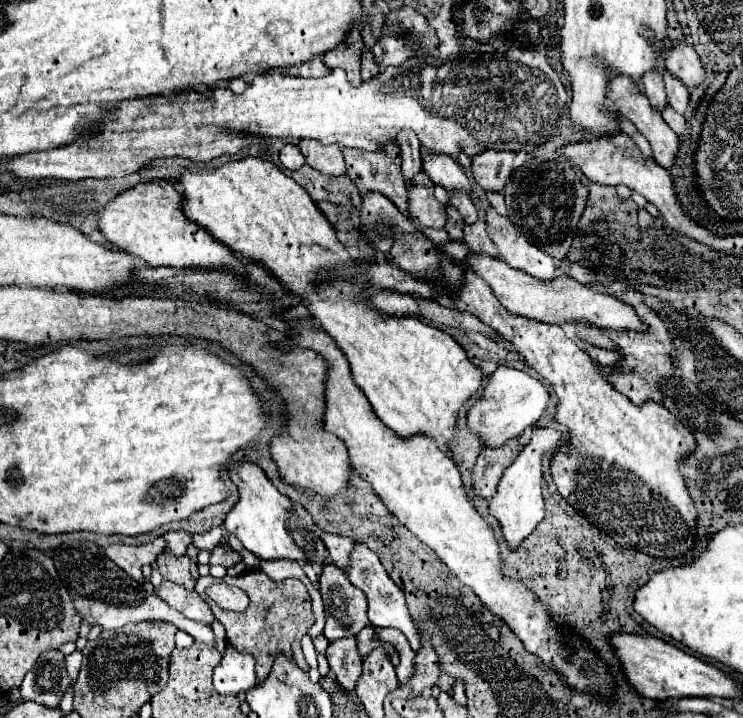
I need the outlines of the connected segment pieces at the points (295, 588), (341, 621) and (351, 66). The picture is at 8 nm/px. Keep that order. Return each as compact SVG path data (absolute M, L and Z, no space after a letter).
M254 569L254 571L246 571L238 577L230 577L226 575L222 581L228 583L228 585L234 585L234 587L240 587L248 597L250 597L250 605L246 611L242 613L234 613L234 611L226 611L226 609L220 609L208 595L206 595L206 587L212 585L214 579L212 575L206 575L206 577L200 577L196 581L196 591L198 595L210 605L214 617L226 627L226 637L228 637L228 643L238 649L240 653L250 653L254 659L256 659L256 677L258 677L258 683L262 683L268 673L270 673L270 667L274 663L274 659L282 653L282 655L288 655L292 657L292 641L300 641L308 627L314 625L314 611L312 611L312 599L310 599L310 593L308 589L304 587L302 581L298 579L286 579L286 581L272 581L264 571L260 569Z
M332 563L322 569L320 593L326 611L324 637L328 641L352 637L364 627L370 627L370 619L366 617L366 595L360 589L354 589L346 573Z
M352 29L350 37L342 45L336 45L332 51L324 53L324 63L332 69L334 67L344 69L348 81L353 86L358 87L363 82L360 72L362 49L364 49L364 43L360 31Z

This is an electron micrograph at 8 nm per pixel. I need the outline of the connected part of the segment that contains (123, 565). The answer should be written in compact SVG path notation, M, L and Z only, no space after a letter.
M162 537L154 539L152 543L138 545L138 547L110 545L106 549L106 557L112 559L120 569L124 569L134 581L138 581L142 585L144 583L142 567L144 565L152 565L156 561L156 557L164 551L164 547L166 547L166 543L164 543Z

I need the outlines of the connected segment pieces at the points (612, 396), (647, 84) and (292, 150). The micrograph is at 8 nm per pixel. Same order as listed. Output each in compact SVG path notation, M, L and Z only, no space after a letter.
M478 275L466 281L462 297L454 297L454 301L460 311L468 311L482 323L492 327L502 341L510 343L512 351L520 353L522 359L526 359L546 381L552 383L558 397L556 419L572 431L572 439L568 441L568 445L564 445L554 457L554 483L556 487L566 485L564 489L568 489L560 491L560 495L592 525L614 537L614 541L624 549L636 549L650 557L662 559L684 557L688 551L692 551L696 543L698 509L688 493L688 487L678 467L684 457L692 455L698 449L694 435L664 405L656 401L646 401L636 407L628 397L618 393L616 387L600 373L590 355L576 341L566 337L562 327L506 313L506 309L498 305L492 289Z
M656 71L656 73L646 73L646 77L642 79L642 83L644 83L646 97L650 99L650 105L652 105L658 113L662 113L662 111L668 107L662 73L660 73L660 71Z
M286 145L282 151L280 151L280 163L286 167L286 169L300 169L304 165L304 155L300 153L300 149L296 145Z

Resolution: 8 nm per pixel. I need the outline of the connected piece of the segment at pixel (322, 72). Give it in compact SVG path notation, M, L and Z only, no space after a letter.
M313 58L308 63L301 64L300 75L305 78L324 77L331 72L320 58Z

